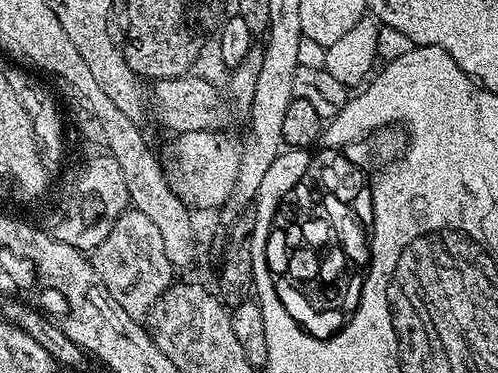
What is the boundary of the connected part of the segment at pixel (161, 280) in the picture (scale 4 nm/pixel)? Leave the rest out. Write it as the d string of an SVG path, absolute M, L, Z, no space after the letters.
M132 207L126 209L113 224L107 239L103 239L103 243L92 250L91 260L111 299L115 299L115 303L119 303L127 315L138 319L148 318L152 314L159 298L175 281L175 270L163 247L163 235L159 235L155 223L151 223L143 211Z

